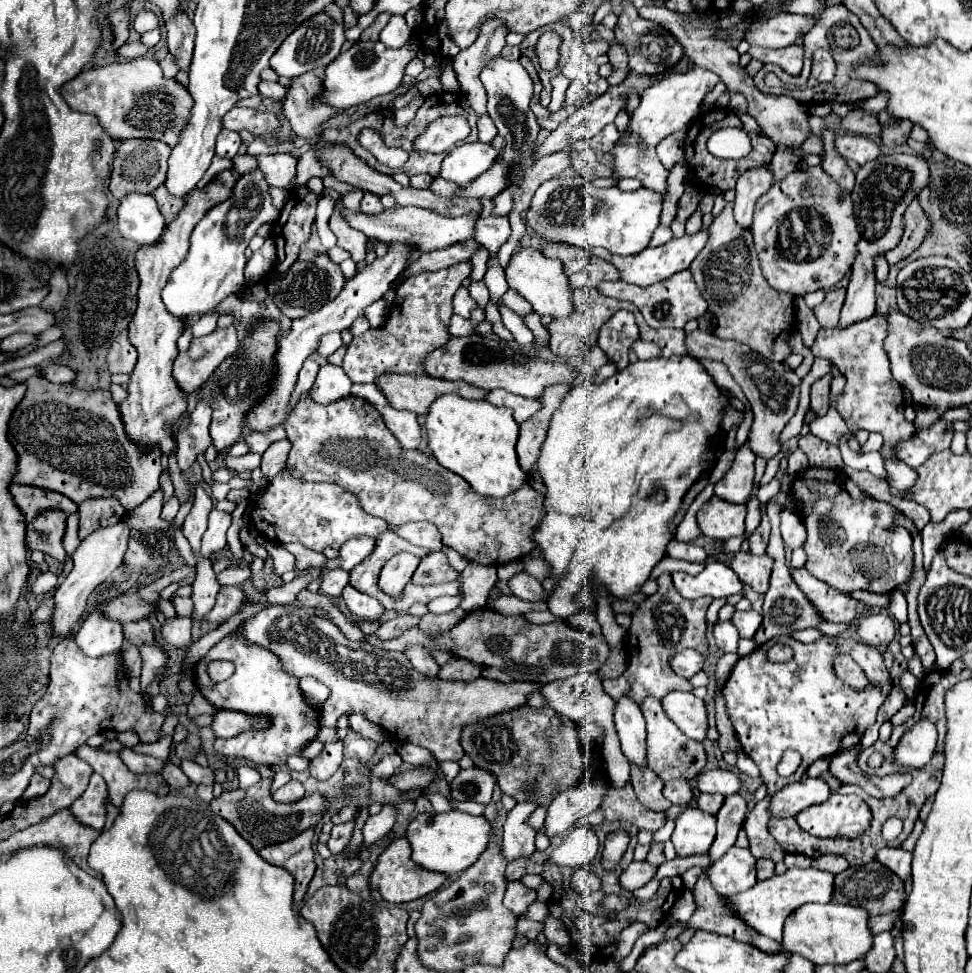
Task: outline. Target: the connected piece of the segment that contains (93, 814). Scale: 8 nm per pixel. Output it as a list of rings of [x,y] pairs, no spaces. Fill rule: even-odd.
[[[94,773],[90,777],[90,785],[88,789],[72,803],[70,811],[88,827],[94,829],[102,829],[104,827],[104,819],[106,819],[106,807],[110,803],[110,795],[108,795],[108,787],[106,781]]]

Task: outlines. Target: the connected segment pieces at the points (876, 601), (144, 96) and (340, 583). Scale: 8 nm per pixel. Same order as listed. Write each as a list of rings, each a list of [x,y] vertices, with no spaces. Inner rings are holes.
[[[854,591],[852,597],[856,597],[858,601],[864,601],[868,603],[870,607],[886,607],[888,599],[884,595],[878,595],[878,593],[870,593],[870,591]]]
[[[148,57],[82,71],[60,87],[60,95],[74,111],[98,117],[102,129],[116,139],[160,139],[170,147],[176,145],[192,107],[190,93],[174,79],[166,79],[160,65]]]
[[[336,569],[336,571],[330,571],[328,575],[324,575],[322,591],[324,591],[326,595],[330,595],[330,593],[340,593],[342,587],[348,583],[346,579],[348,579],[348,573],[338,571],[338,569]]]

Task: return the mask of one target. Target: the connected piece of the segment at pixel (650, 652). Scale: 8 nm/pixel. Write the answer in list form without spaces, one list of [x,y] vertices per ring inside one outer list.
[[[662,573],[658,577],[660,589],[650,595],[646,601],[638,605],[638,609],[632,615],[632,627],[628,631],[628,669],[616,677],[604,681],[604,691],[618,701],[620,697],[628,697],[634,703],[642,703],[646,697],[662,699],[668,695],[668,653],[676,655],[678,651],[684,651],[688,647],[702,651],[707,659],[709,656],[709,644],[704,631],[706,631],[706,609],[712,603],[712,597],[702,599],[684,599],[672,589],[672,577],[670,573]]]

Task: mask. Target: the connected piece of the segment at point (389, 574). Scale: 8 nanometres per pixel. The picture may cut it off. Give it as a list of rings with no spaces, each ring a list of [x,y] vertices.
[[[401,552],[392,557],[382,573],[380,573],[380,589],[392,597],[400,597],[404,585],[410,581],[412,573],[416,571],[416,565],[418,565],[420,557],[412,555],[412,553]]]

